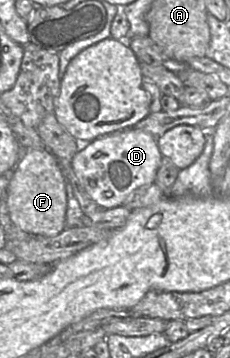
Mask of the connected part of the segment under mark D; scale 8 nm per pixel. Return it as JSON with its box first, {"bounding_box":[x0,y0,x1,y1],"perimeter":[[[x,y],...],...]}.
{"bounding_box":[72,128,163,209],"perimeter":[[[128,128],[79,144],[72,168],[88,195],[103,209],[122,206],[136,189],[152,184],[163,155],[157,138],[138,128]]]}

